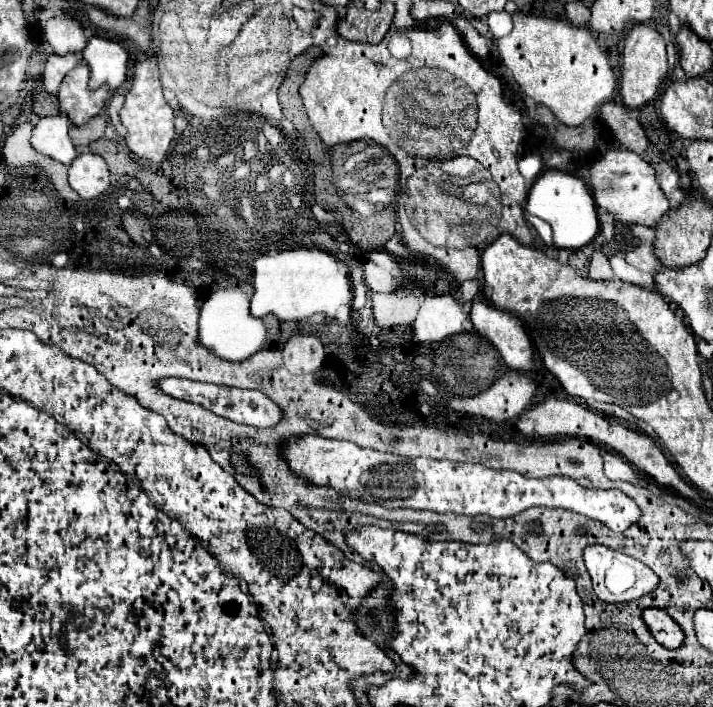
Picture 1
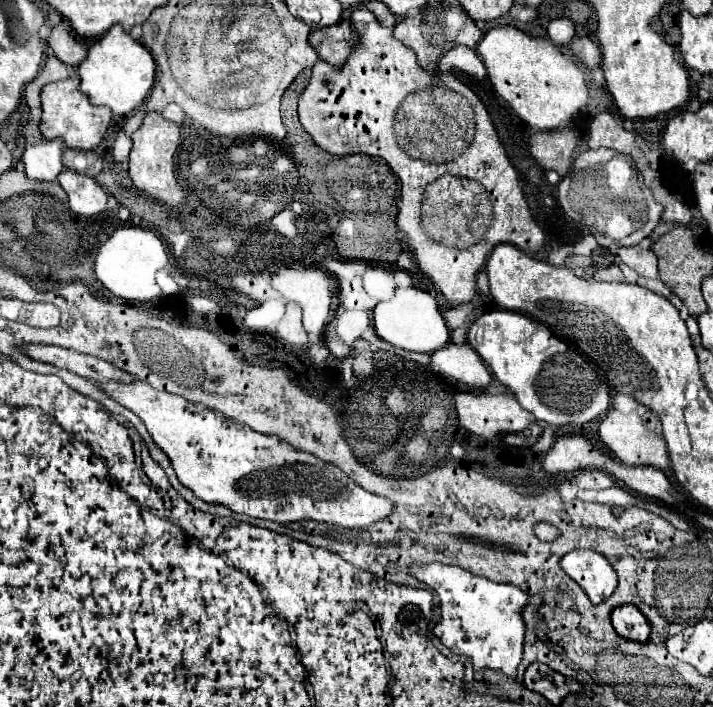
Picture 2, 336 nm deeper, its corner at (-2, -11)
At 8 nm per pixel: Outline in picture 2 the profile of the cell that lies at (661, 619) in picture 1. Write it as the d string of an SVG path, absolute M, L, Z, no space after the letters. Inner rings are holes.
M633 604L617 606L611 614L611 620L613 620L613 628L617 630L617 634L627 640L645 644L651 636L649 620L645 616L641 616L639 608L635 608Z

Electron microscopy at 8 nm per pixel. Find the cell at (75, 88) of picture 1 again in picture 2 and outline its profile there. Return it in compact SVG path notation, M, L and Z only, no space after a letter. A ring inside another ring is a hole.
M67 78L63 82L47 84L41 92L43 102L43 118L41 118L41 134L45 140L63 138L69 148L93 150L105 138L105 132L111 122L111 110L107 106L91 106L87 96L79 90L79 80Z

